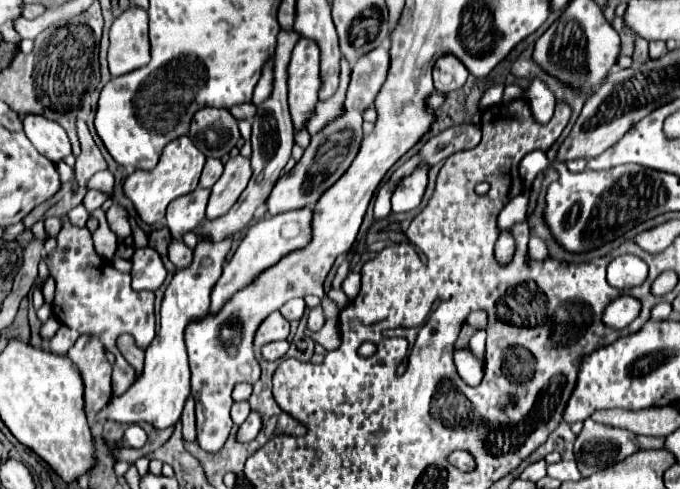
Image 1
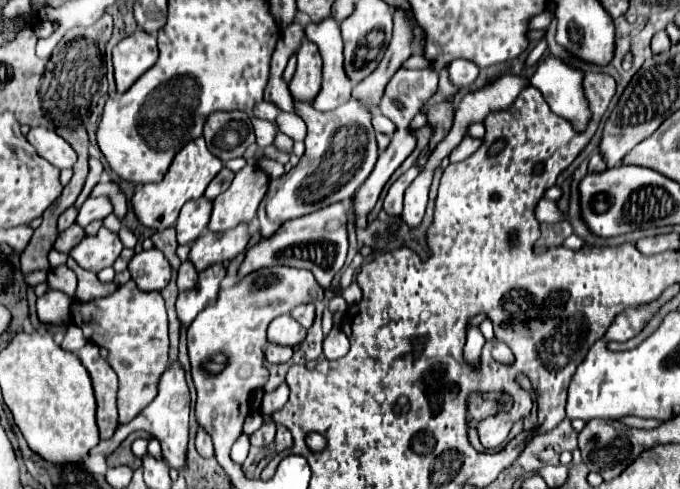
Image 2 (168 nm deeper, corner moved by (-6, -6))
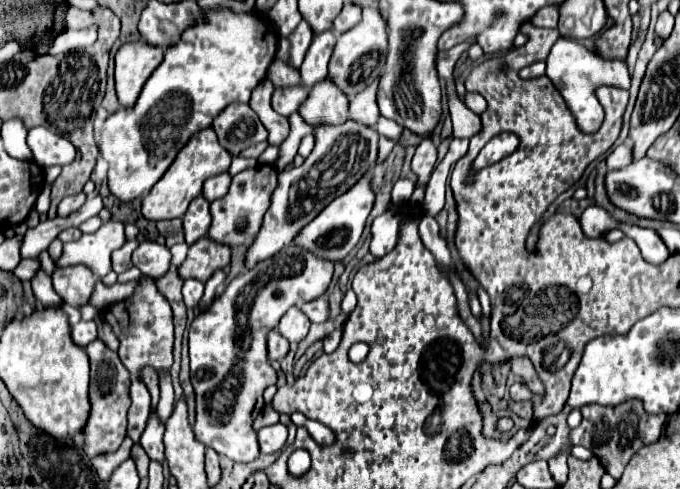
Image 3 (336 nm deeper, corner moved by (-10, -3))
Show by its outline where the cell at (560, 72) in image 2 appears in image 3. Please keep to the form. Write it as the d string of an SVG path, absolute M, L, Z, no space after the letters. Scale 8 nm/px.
M559 38L553 44L553 48L547 56L547 76L559 88L561 96L567 100L579 128L583 132L595 132L603 122L603 108L595 100L595 88L601 86L601 84L609 84L609 86L629 90L630 74L627 72L627 64L617 62L617 60L603 60L595 52L587 50L585 46L581 46L577 42L571 42L571 40L567 42L567 40L569 38Z

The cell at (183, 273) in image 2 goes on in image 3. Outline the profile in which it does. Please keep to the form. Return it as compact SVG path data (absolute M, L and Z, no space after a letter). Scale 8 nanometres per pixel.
M185 280L183 284L183 298L185 298L185 306L187 308L197 308L199 300L203 296L203 284L199 280Z

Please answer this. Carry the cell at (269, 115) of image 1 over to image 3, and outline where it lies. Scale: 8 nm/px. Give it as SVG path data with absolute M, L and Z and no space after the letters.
M201 238L193 246L189 246L187 260L179 266L181 280L195 278L207 282L215 270L221 270L229 264L231 250L223 244L213 242L211 238Z

